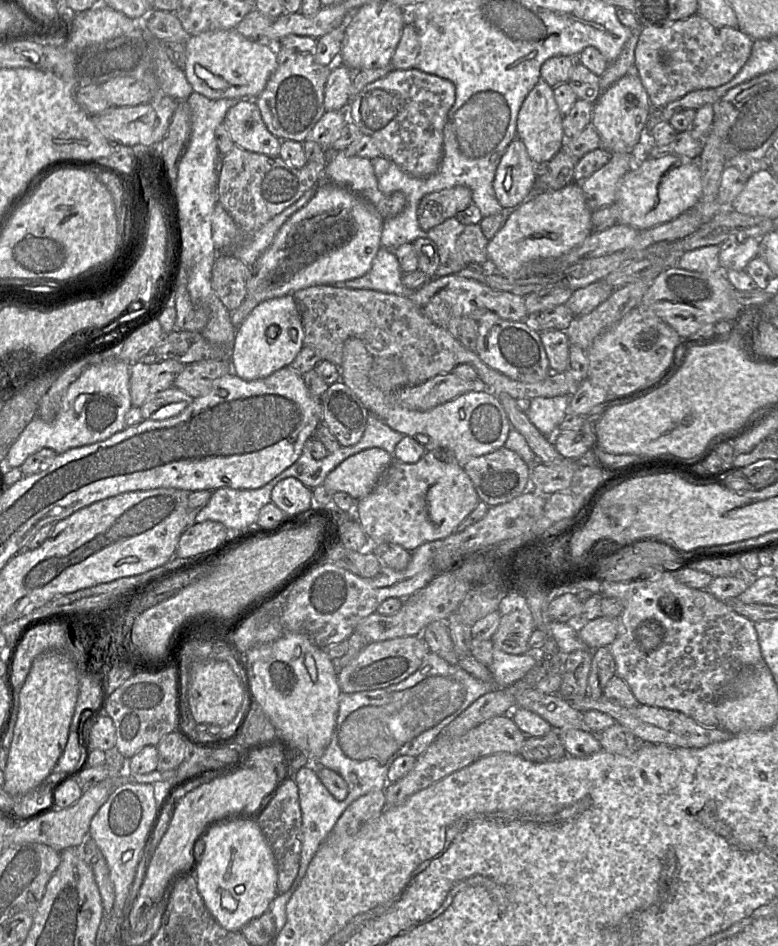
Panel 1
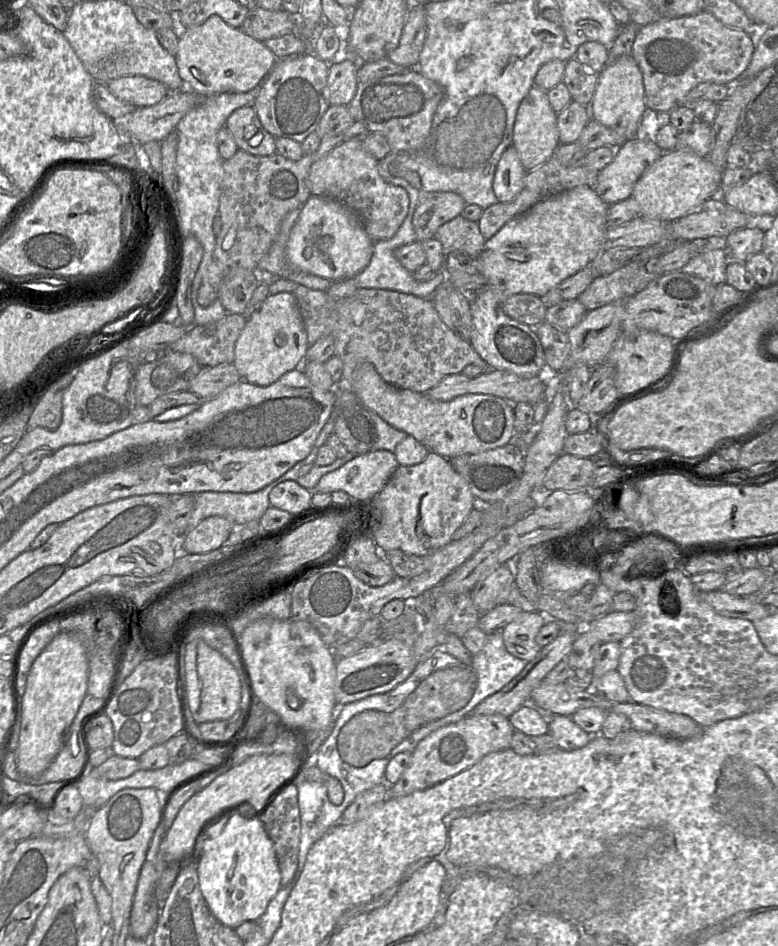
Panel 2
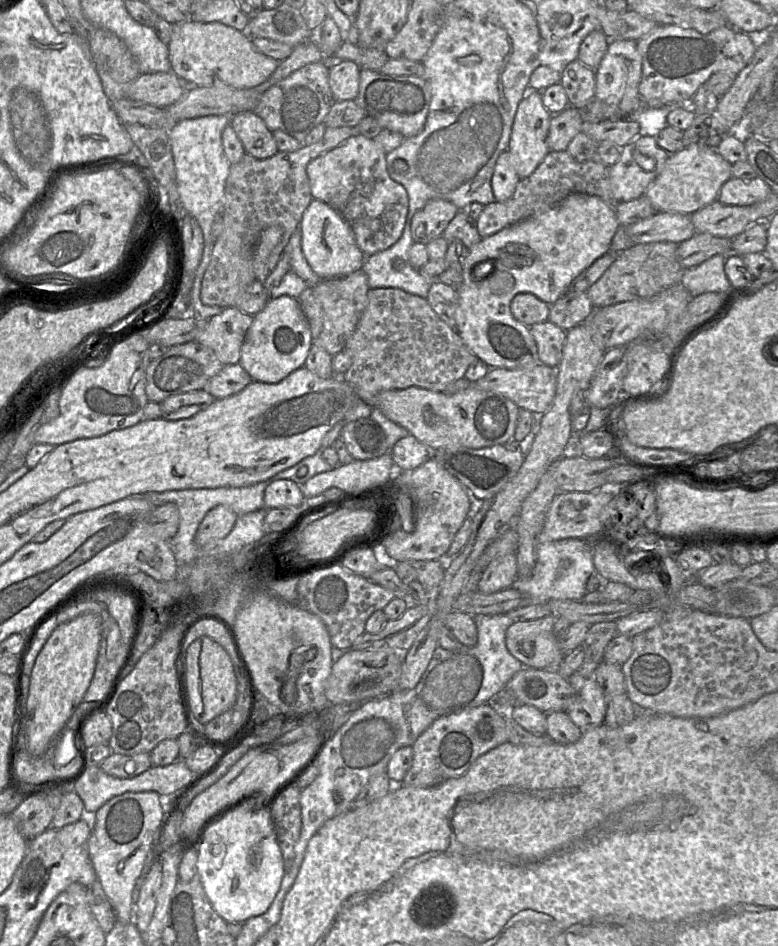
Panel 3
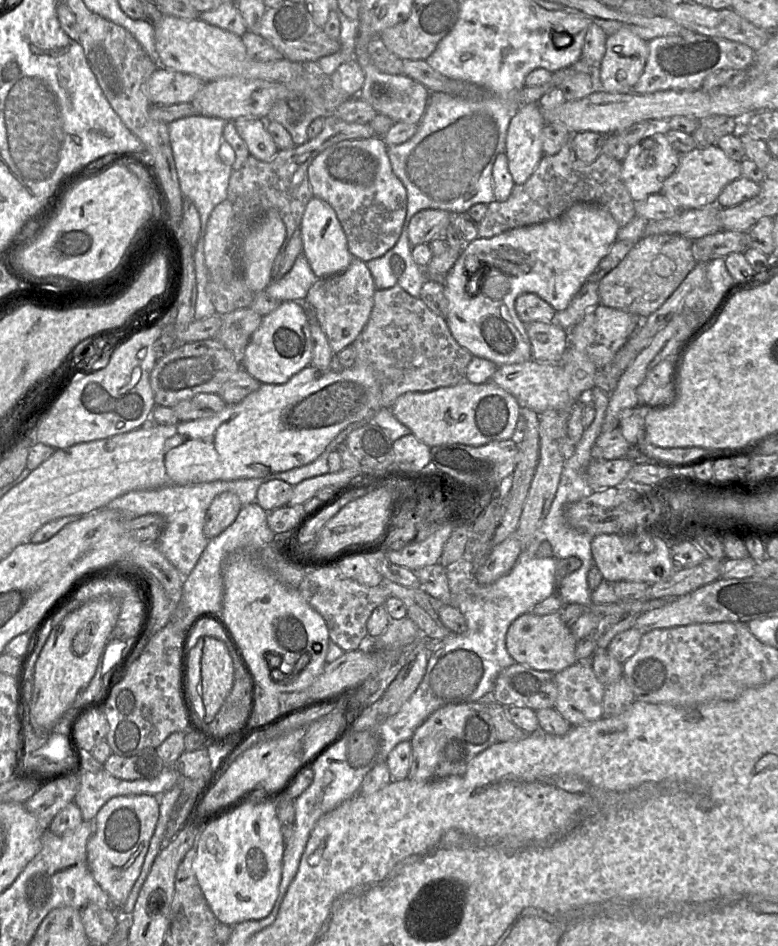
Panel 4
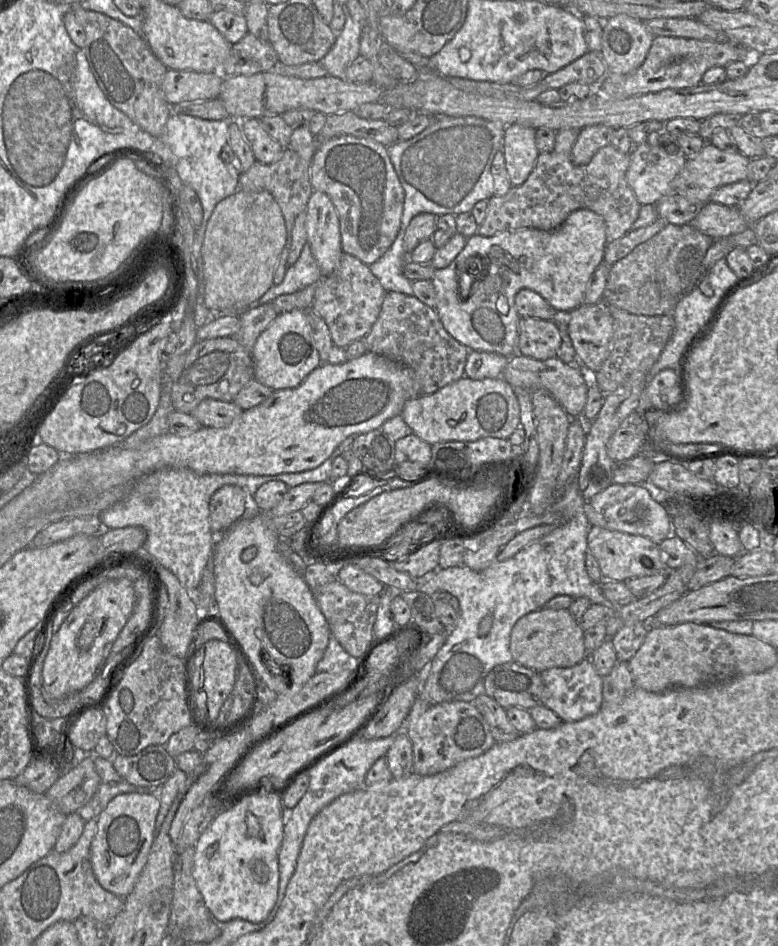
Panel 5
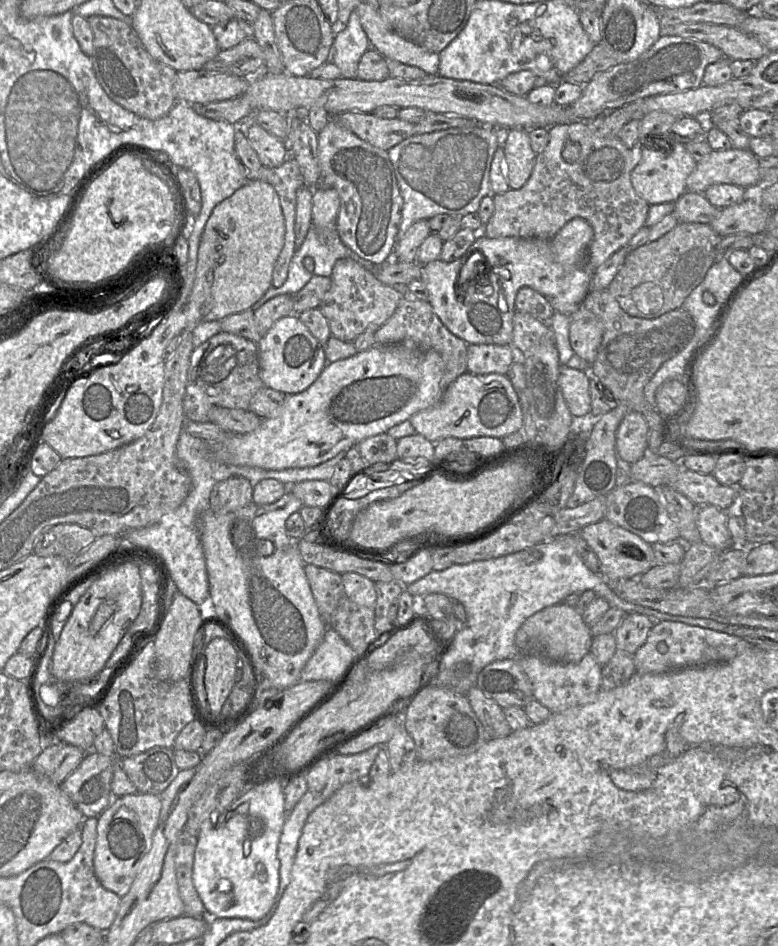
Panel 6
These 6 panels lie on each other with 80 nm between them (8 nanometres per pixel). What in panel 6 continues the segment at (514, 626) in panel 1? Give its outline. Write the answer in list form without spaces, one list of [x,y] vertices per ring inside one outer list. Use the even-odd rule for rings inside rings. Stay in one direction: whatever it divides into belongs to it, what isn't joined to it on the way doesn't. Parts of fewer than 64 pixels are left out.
[[[559,603],[527,618],[517,630],[514,642],[519,653],[539,655],[553,662],[574,664],[590,651],[592,635],[590,626],[574,607]]]

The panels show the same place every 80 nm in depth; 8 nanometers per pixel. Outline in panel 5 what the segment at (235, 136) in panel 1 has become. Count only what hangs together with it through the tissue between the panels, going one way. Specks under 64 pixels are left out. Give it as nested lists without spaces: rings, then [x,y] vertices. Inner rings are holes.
[[[247,118],[241,121],[241,129],[250,144],[256,161],[272,164],[280,159],[285,148],[264,129],[261,120]]]

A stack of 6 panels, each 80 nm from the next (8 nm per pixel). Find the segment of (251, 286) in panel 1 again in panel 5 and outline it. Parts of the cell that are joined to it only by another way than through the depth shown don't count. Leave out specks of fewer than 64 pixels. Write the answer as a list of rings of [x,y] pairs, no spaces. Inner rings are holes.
[[[313,191],[306,209],[307,243],[324,276],[333,273],[343,255],[340,221],[329,196]]]

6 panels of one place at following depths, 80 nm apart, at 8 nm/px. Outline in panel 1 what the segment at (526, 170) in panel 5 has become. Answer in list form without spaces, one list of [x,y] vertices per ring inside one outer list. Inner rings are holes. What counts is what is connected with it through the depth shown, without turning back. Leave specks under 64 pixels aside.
[[[540,79],[522,102],[516,119],[517,138],[523,142],[529,157],[536,166],[541,166],[551,160],[563,147],[565,142],[563,116],[554,99],[553,88]]]

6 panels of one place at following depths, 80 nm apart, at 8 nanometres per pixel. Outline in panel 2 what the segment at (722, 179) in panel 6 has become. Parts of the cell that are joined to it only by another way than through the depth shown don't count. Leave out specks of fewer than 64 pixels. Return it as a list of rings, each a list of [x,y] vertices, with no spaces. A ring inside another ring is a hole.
[[[686,150],[663,153],[634,185],[632,195],[640,208],[640,216],[670,223],[693,212],[705,201],[720,194],[723,172],[707,157]]]

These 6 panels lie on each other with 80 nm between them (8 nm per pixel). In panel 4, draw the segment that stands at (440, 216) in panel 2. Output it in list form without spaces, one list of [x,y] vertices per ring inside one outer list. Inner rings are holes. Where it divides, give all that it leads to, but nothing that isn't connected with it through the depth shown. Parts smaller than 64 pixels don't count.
[[[424,209],[417,212],[410,220],[408,227],[409,241],[412,246],[429,244],[452,222],[453,215],[441,209]]]

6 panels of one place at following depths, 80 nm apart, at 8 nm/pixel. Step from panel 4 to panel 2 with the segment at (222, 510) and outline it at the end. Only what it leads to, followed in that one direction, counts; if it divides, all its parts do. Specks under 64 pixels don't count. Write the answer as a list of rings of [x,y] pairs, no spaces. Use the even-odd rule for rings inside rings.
[[[222,516],[205,518],[186,535],[184,551],[188,554],[199,554],[221,547],[233,526],[233,522]]]

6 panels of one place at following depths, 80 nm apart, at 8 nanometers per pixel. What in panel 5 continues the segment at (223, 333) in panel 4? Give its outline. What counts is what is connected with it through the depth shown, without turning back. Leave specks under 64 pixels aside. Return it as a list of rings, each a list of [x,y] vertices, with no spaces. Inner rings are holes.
[[[271,303],[249,309],[239,316],[240,330],[234,338],[251,353],[257,338],[278,315]]]

